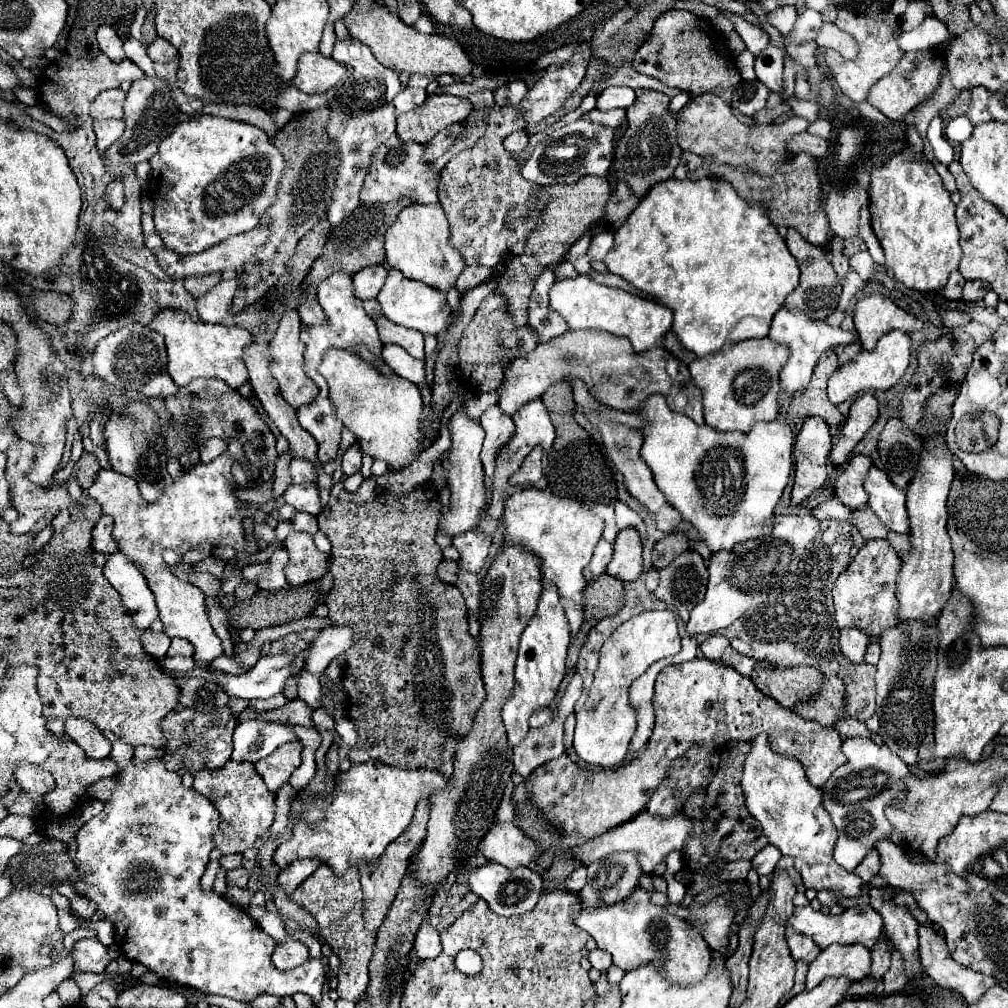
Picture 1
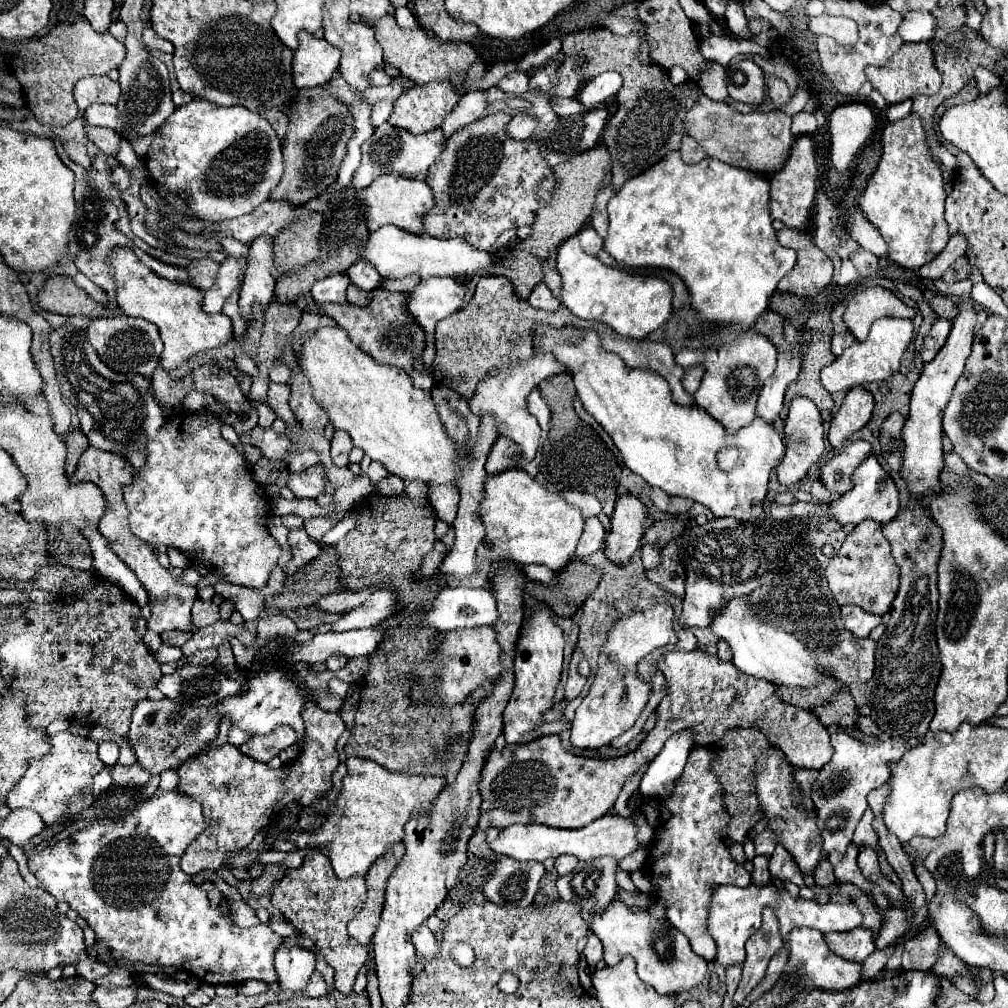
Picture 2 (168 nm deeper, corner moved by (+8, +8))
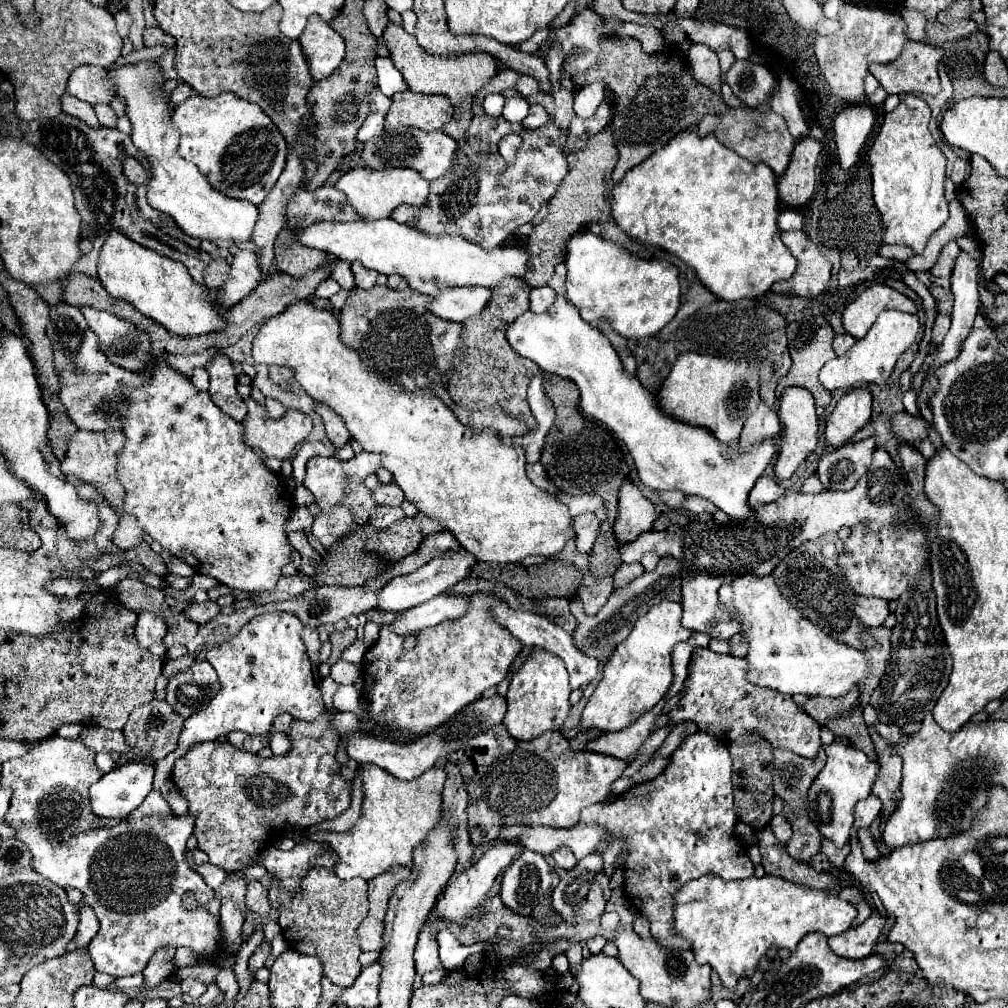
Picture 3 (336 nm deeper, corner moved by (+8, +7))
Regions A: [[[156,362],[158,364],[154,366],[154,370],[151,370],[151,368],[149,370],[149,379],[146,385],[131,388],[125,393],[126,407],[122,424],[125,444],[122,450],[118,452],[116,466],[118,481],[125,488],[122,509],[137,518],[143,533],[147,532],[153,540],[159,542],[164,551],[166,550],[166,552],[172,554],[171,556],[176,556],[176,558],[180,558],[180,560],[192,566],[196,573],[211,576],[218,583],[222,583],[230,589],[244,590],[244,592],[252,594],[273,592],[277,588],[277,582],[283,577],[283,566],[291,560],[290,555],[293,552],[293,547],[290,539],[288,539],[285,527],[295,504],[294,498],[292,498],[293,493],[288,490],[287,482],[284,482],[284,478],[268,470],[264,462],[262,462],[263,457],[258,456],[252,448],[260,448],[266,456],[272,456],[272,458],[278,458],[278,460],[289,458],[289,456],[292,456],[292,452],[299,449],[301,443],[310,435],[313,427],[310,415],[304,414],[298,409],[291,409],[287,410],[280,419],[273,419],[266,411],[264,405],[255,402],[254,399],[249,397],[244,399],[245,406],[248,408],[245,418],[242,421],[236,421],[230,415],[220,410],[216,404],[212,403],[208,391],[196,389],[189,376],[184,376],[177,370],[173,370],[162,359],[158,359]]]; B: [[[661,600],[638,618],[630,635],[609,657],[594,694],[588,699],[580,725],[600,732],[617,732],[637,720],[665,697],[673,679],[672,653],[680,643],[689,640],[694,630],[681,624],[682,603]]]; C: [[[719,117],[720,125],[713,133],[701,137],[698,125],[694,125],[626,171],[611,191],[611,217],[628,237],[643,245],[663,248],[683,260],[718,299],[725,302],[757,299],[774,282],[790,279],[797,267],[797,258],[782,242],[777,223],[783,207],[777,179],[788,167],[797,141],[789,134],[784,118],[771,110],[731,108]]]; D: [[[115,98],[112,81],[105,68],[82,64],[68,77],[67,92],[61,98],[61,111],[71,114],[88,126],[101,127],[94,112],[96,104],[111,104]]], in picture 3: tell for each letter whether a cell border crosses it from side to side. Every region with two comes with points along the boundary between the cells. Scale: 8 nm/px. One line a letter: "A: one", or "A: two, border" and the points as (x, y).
A: two, border (242, 421), (243, 441), (251, 448)
B: one
C: two, border (712, 133), (727, 147), (734, 149), (747, 159), (755, 162), (762, 161), (778, 177)
D: two, border (67, 90), (71, 95), (86, 101), (92, 107)

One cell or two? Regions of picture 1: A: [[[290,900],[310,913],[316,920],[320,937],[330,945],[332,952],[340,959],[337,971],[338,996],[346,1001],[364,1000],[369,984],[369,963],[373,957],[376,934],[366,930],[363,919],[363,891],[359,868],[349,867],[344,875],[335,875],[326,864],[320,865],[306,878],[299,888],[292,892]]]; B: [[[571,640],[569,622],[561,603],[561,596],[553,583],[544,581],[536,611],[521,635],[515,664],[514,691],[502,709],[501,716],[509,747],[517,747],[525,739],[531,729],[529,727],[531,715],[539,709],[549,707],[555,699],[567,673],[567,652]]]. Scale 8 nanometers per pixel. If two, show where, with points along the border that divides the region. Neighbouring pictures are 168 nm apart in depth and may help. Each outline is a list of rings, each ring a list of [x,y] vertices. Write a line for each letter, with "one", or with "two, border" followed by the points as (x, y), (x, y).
A: one
B: one

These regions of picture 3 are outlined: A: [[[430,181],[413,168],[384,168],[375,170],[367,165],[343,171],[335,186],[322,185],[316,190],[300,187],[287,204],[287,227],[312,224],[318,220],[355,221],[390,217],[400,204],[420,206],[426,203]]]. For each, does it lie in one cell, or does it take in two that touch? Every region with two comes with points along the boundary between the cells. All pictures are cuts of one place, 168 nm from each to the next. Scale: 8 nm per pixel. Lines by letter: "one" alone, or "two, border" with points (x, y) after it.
A: two, border (334, 187), (344, 194), (361, 218)

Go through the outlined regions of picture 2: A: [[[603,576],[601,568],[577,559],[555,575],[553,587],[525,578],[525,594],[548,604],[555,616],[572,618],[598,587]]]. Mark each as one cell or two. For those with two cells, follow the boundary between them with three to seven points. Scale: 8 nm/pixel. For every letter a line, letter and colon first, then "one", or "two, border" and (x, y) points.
A: one

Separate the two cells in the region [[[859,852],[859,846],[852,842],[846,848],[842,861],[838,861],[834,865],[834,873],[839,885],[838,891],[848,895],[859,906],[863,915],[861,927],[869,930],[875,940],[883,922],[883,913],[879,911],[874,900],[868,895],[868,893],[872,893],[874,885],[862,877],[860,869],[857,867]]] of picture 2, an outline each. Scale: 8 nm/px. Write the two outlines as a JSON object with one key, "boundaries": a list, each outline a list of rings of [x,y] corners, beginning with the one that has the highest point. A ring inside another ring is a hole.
{"boundaries":[[[[852,842],[849,847],[846,848],[844,857],[841,859],[842,861],[838,861],[838,863],[834,865],[835,877],[838,883],[850,883],[866,894],[872,893],[872,889],[874,889],[873,883],[868,883],[868,881],[864,879],[865,877],[862,877],[860,869],[857,867],[859,852],[859,846],[856,846],[856,844]]],[[[838,883],[838,891],[842,894],[846,894],[851,900],[859,906],[860,912],[863,915],[861,927],[869,930],[873,934],[873,940],[878,937],[878,931],[883,922],[883,913],[879,911],[874,900],[870,895],[866,894],[859,888],[851,885],[850,883]]]]}

